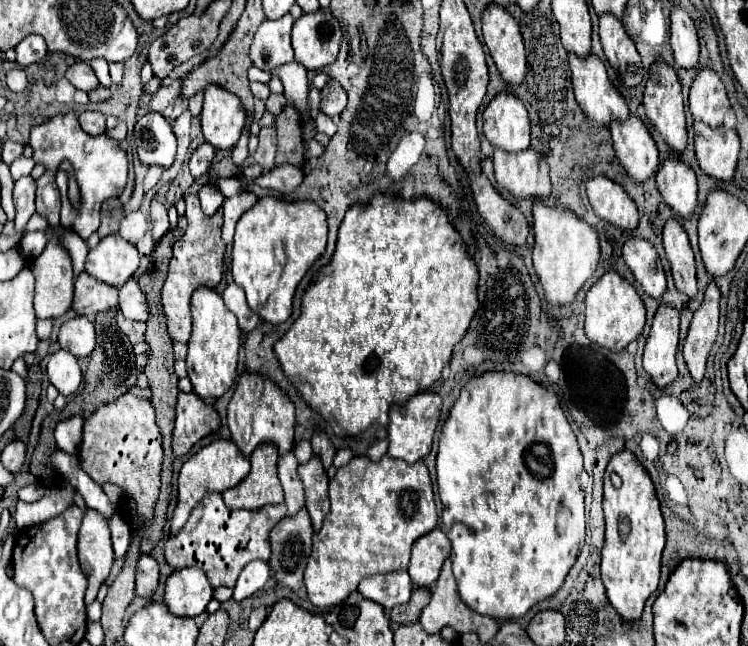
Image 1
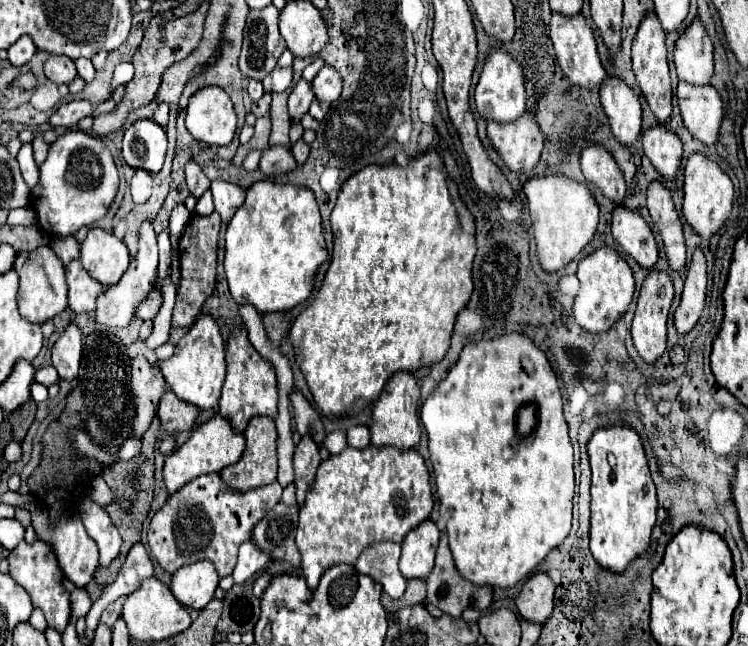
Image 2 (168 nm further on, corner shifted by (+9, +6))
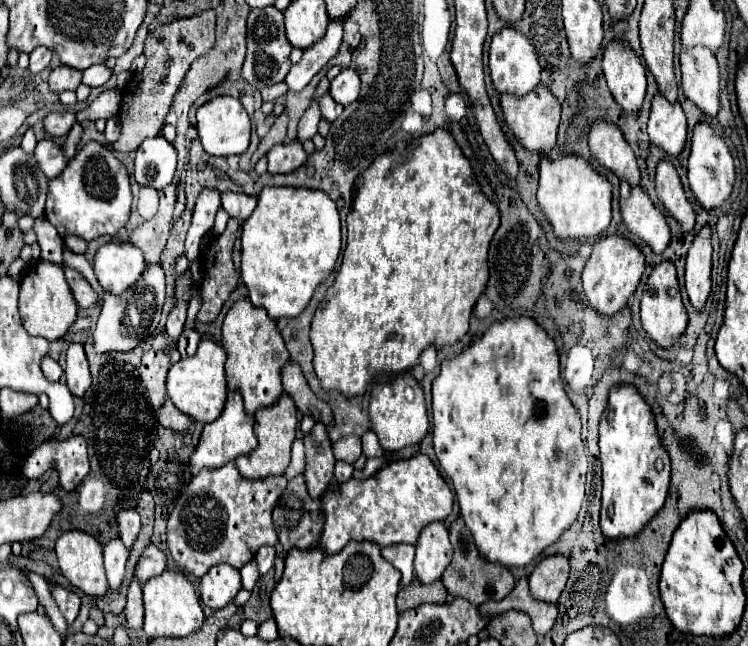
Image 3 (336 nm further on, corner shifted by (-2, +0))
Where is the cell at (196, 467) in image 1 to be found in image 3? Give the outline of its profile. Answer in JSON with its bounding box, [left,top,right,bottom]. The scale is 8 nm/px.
[190,392,256,474]

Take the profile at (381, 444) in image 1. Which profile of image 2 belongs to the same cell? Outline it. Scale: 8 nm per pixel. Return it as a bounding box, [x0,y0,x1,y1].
[347,426,371,448]

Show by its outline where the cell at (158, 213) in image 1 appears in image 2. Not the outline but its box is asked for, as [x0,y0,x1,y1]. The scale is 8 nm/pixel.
[97,220,157,326]

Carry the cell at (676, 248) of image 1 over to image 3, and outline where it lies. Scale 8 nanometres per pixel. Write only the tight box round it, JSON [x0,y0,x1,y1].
[656,160,694,232]

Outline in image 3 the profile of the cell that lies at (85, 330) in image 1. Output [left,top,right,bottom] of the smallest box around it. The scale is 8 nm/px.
[66,344,92,398]

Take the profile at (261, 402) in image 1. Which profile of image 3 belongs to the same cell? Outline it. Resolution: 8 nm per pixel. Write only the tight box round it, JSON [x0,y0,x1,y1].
[222,298,290,414]

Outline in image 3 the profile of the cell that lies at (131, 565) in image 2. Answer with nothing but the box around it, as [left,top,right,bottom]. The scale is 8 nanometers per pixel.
[134,544,166,582]

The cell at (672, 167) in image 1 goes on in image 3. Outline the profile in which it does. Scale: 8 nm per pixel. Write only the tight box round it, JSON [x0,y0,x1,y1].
[648,92,686,156]

